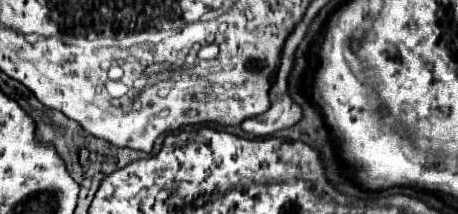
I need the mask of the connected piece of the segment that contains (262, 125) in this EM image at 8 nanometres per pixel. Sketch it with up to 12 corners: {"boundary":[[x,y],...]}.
{"boundary":[[286,40],[272,106],[266,114],[242,122],[252,136],[272,136],[302,120],[302,106],[288,92],[296,48]]}

